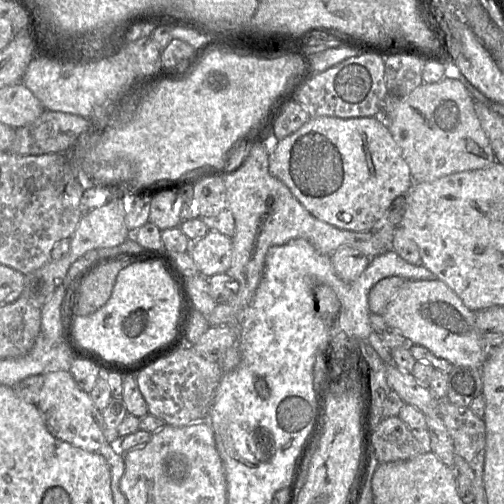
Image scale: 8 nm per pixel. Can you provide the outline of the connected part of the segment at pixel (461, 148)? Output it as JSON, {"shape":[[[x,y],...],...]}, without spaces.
{"shape":[[[443,78],[437,83],[422,83],[407,96],[398,98],[393,101],[393,110],[391,112],[387,113],[386,115],[382,113],[381,117],[376,118],[380,118],[384,121],[389,131],[391,132],[395,142],[400,147],[403,157],[410,168],[411,176],[414,182],[431,182],[443,176],[447,176],[457,172],[481,170],[496,162],[496,157],[492,149],[489,137],[484,131],[480,120],[475,113],[474,100],[464,84],[459,80]]]}

